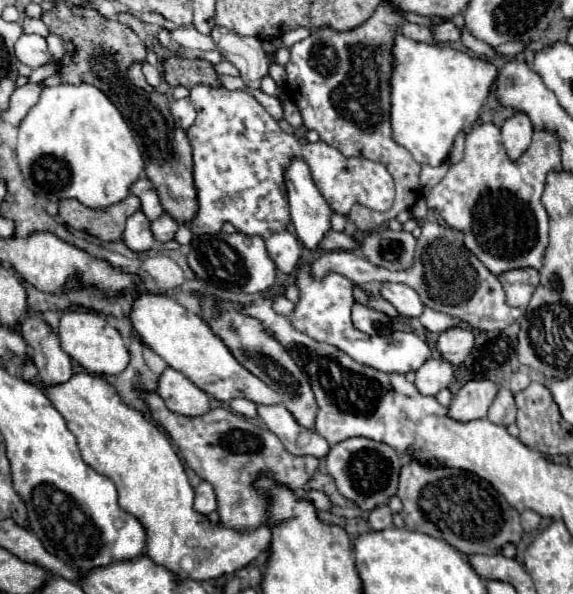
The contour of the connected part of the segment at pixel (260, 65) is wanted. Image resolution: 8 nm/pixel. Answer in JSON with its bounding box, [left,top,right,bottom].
[211,27,271,89]

